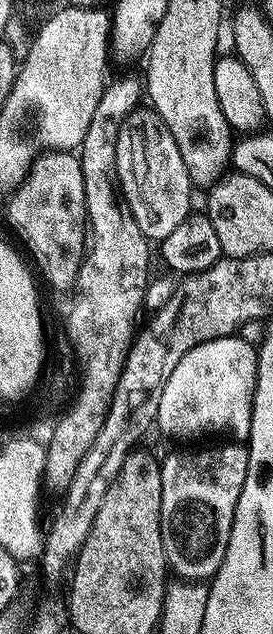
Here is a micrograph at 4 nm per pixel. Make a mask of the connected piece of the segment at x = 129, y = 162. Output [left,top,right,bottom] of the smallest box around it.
[116,117,192,241]

